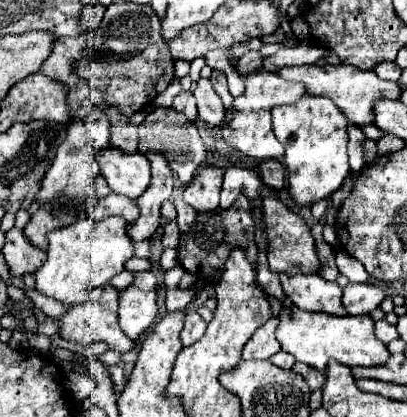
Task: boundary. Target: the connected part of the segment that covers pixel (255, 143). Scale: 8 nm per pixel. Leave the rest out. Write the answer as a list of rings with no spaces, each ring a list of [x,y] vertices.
[[[254,71],[252,75],[246,77],[246,91],[244,95],[236,97],[230,109],[230,119],[222,121],[222,137],[224,141],[244,153],[246,157],[254,159],[282,159],[284,157],[284,147],[280,141],[276,141],[274,131],[272,131],[272,117],[270,111],[274,105],[280,103],[292,103],[300,99],[306,93],[302,83],[290,83],[280,79],[278,73],[268,73],[268,71]]]

